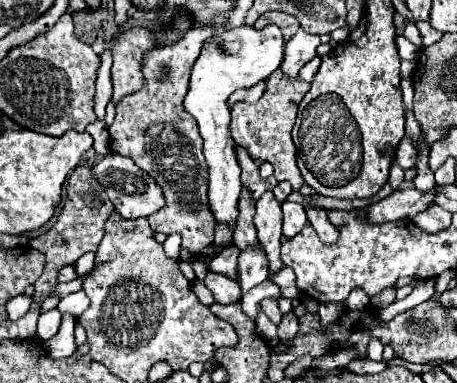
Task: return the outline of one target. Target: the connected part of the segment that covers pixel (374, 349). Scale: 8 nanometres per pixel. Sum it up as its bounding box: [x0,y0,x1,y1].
[367,338,383,361]

